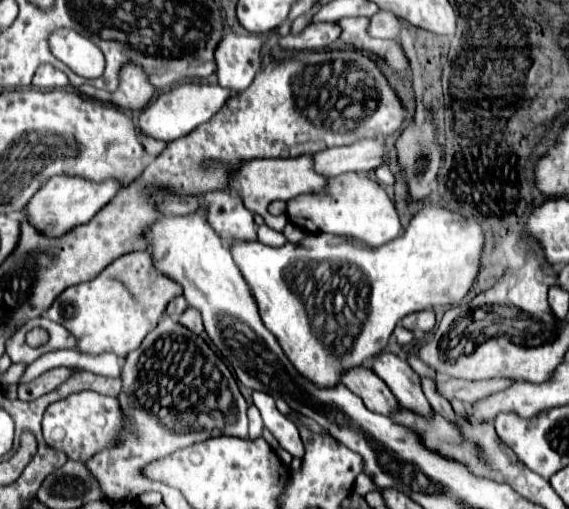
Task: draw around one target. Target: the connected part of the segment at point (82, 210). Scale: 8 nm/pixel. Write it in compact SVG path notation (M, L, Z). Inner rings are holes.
M53 176L39 188L39 192L31 198L29 206L25 208L25 214L35 222L35 228L39 228L47 236L61 236L63 232L87 224L109 200L121 190L121 182L115 178L107 178L105 182L93 182L81 176Z

